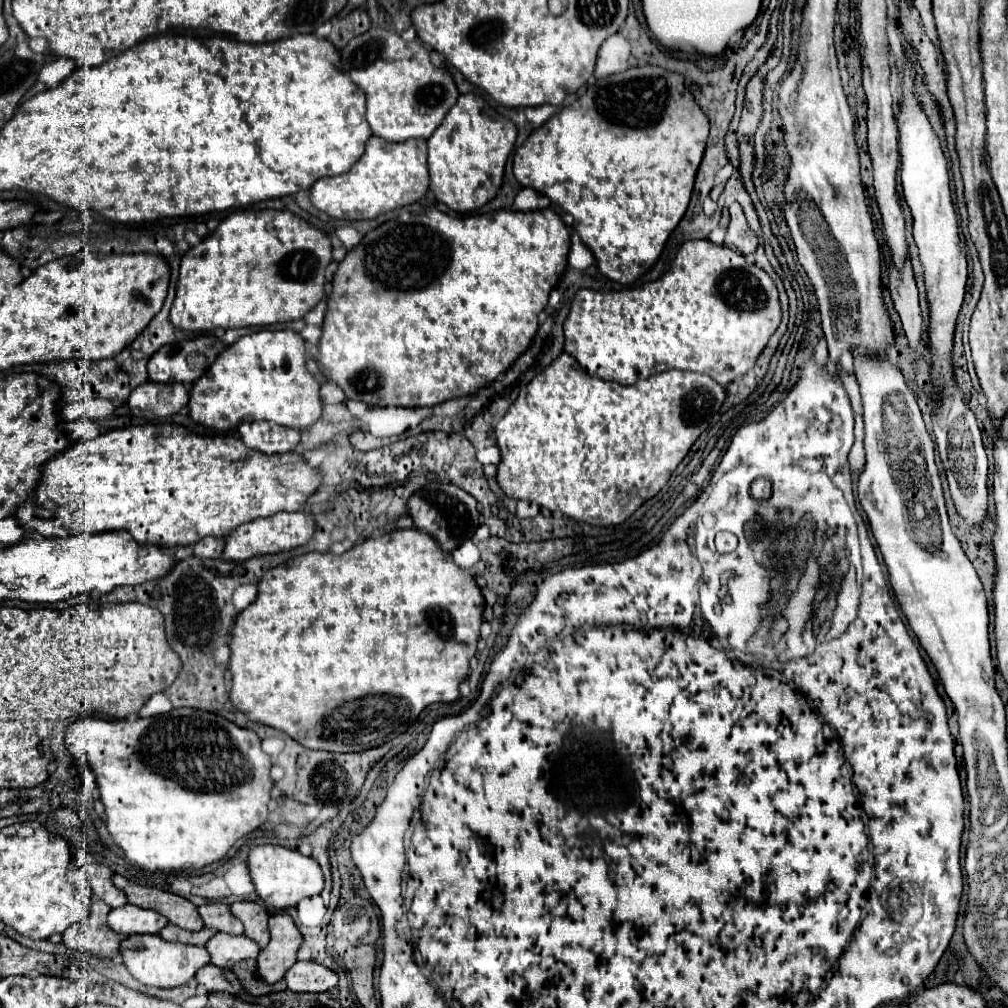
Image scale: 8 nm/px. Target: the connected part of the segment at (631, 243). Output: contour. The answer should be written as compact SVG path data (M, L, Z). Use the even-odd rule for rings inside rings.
M655 65L631 67L631 69L623 71L623 73L597 79L597 83L589 85L587 93L583 93L577 101L573 101L571 105L563 107L547 123L537 127L527 137L527 141L515 151L513 175L515 175L515 179L519 181L521 187L531 187L531 189L535 189L541 195L547 195L549 201L555 207L559 207L565 213L573 215L573 229L581 237L581 241L591 249L591 253L593 253L593 257L597 261L599 273L603 277L611 279L611 281L617 281L621 285L629 285L637 277L647 273L657 263L657 259L659 259L659 255L661 255L671 231L677 227L679 219L685 215L685 209L687 209L689 197L691 197L691 187L693 187L693 181L695 181L695 171L699 167L699 159L703 157L703 147L707 143L707 131L709 131L707 117L703 115L703 111L699 111L699 107L695 107L695 101L691 99L691 93L683 85L683 75L665 71L665 69L655 67Z

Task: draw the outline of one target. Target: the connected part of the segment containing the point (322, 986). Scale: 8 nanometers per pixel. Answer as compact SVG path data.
M297 961L287 973L285 983L289 991L297 993L321 993L337 985L337 975L325 965L313 961Z

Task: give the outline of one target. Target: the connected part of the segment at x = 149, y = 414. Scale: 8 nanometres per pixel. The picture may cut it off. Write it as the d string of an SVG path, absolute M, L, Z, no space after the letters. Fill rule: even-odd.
M143 383L131 391L127 407L139 419L161 419L175 415L187 405L187 385L183 383Z

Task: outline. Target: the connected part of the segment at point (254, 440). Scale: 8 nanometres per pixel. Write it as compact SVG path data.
M243 423L239 435L247 447L265 455L287 453L299 445L299 431L275 423Z

